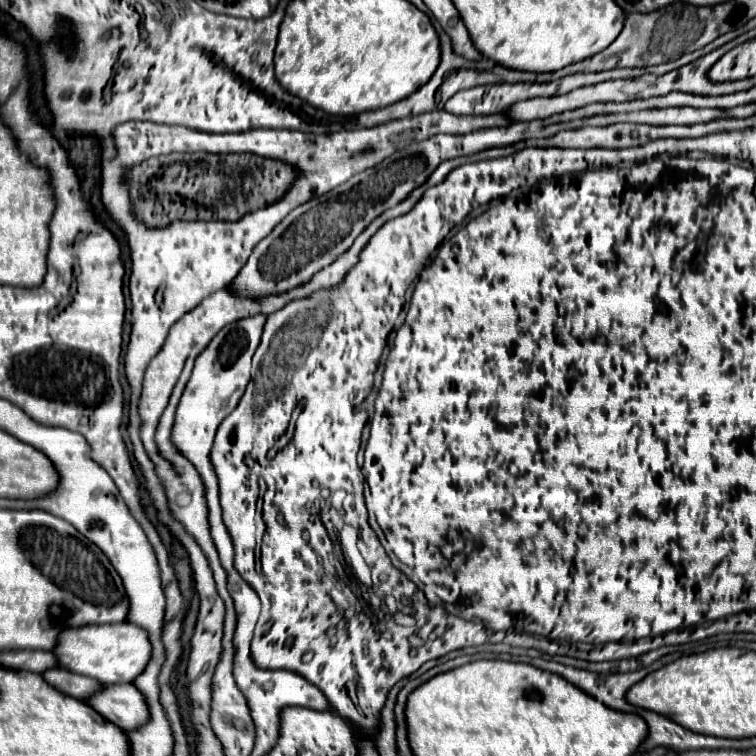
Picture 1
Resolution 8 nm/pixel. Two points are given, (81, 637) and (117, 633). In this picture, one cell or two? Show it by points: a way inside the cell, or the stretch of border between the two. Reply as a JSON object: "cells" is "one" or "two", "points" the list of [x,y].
{"cells":"one","points":[[99,638]]}

